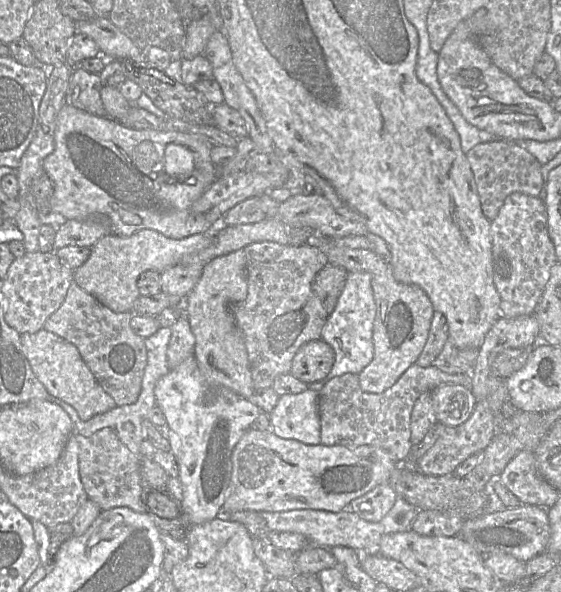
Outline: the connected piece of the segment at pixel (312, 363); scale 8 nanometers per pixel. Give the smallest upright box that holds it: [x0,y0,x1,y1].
[290,338,335,385]

